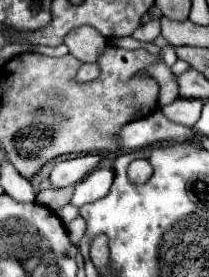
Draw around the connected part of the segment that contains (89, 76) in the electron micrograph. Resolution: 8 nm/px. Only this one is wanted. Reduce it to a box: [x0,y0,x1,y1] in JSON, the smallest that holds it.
[77,63,99,83]

